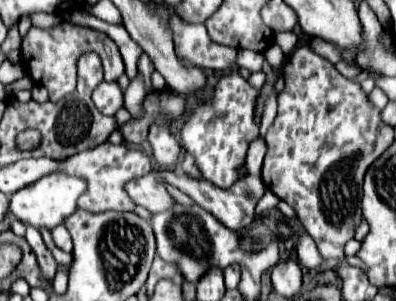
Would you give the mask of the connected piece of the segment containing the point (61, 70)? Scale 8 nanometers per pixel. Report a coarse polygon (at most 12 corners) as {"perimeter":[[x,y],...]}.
{"perimeter":[[62,22],[32,26],[22,66],[50,102],[76,88],[76,60],[96,52],[104,80],[124,74],[118,46],[104,34]]}

